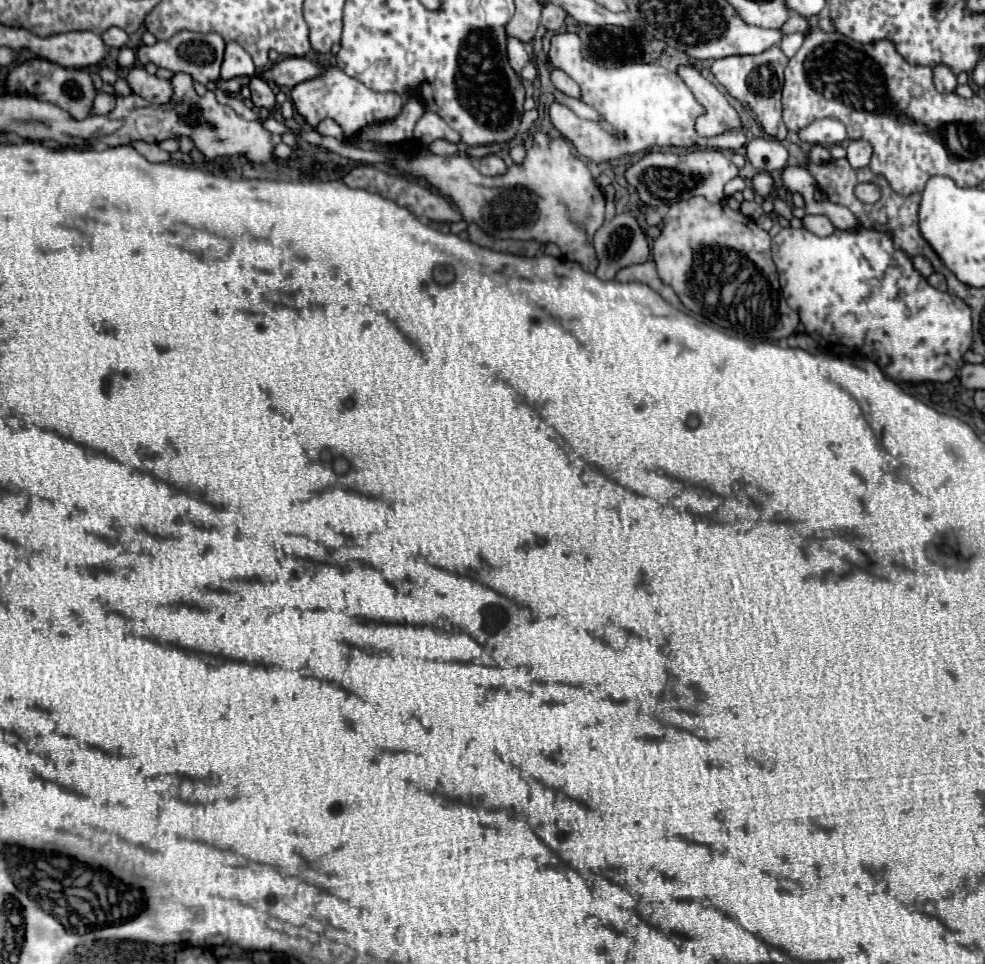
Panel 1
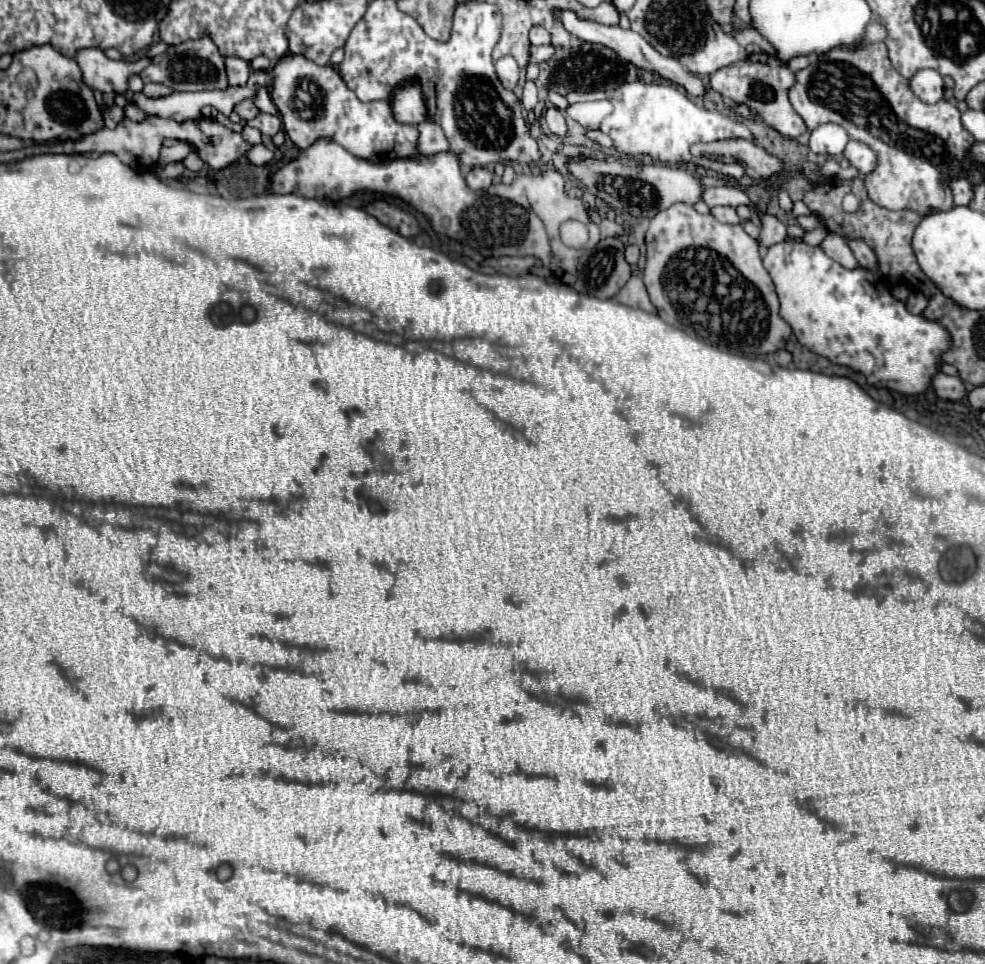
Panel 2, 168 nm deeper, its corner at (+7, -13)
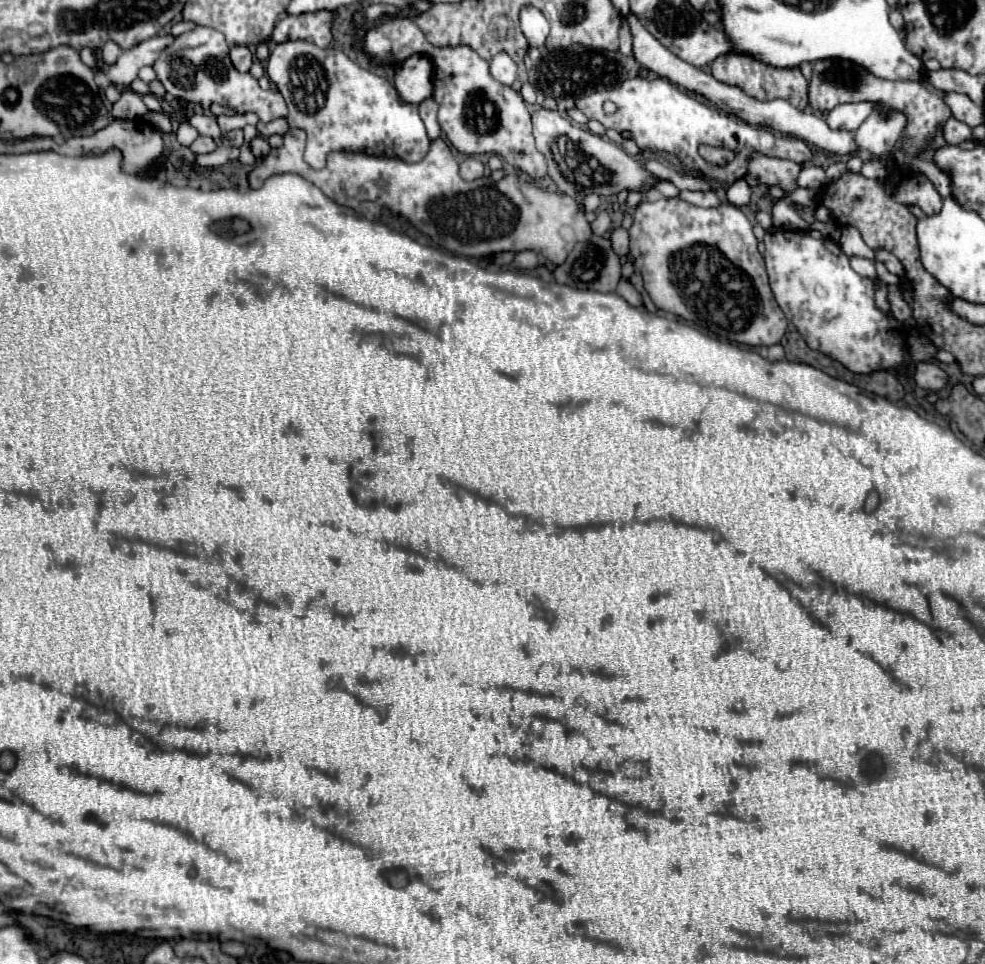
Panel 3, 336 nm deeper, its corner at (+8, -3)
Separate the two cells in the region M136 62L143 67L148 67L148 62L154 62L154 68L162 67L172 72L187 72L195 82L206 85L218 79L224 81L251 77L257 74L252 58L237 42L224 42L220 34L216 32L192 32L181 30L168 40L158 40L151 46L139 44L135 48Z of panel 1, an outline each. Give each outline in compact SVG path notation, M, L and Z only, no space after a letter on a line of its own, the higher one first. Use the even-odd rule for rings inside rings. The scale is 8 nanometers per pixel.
M181 30L168 40L158 40L151 46L139 44L135 48L136 62L143 67L148 67L148 62L154 62L154 68L162 67L172 72L187 72L195 82L206 85L219 79L220 65L222 63L226 43L216 32L192 32Z
M227 42L220 65L219 79L224 81L257 74L252 58L237 42Z

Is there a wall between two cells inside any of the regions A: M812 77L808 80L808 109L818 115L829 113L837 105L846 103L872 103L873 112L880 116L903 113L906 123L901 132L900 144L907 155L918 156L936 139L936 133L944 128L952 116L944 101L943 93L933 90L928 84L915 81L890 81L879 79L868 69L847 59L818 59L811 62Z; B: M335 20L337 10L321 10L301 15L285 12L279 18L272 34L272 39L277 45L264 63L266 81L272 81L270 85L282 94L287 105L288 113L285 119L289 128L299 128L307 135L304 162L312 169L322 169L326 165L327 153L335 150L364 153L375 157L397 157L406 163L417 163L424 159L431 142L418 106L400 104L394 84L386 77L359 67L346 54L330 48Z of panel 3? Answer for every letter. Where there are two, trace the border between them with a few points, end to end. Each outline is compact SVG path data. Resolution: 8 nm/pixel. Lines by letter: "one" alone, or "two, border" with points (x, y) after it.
A: one
B: two, border (277, 44), (287, 40), (303, 40), (321, 48), (329, 48)

